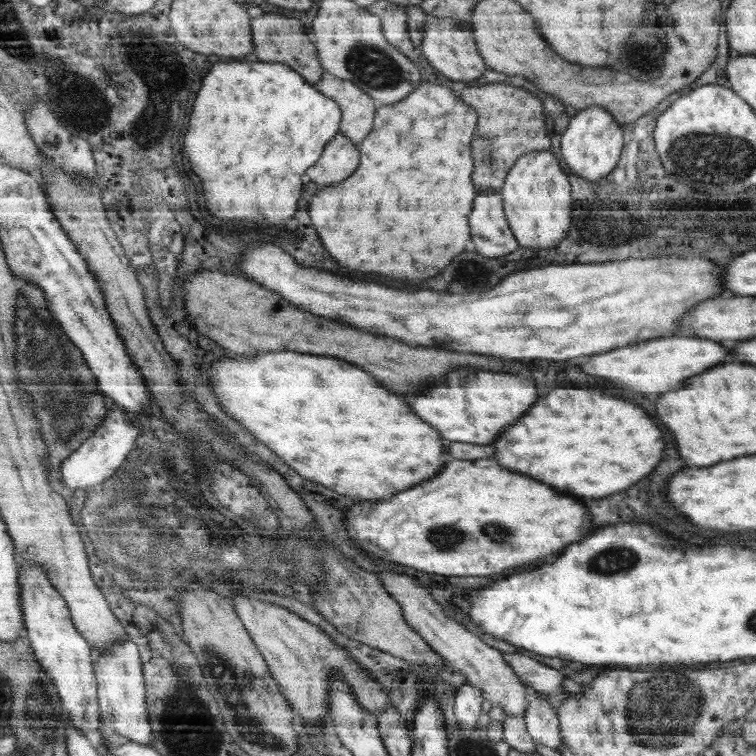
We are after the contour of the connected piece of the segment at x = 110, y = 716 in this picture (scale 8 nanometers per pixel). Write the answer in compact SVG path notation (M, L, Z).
M130 639L110 645L104 656L96 656L96 672L99 680L99 696L104 727L130 738L132 742L151 747L153 729L148 724L148 695L145 690L144 666L141 664L137 644Z

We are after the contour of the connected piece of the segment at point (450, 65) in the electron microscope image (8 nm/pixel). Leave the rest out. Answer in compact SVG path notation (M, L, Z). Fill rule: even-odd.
M427 16L421 44L422 53L438 72L442 72L442 74L451 81L476 80L486 72L486 66L484 66L484 62L482 62L477 44L474 44L472 32L460 30L460 28L456 28L456 24L458 24L458 22L453 18Z

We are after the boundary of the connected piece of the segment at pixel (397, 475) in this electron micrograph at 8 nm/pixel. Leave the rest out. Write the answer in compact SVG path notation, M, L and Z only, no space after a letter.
M282 351L211 364L214 364L212 370L207 369L209 387L220 400L222 410L234 416L254 438L266 444L300 476L328 486L338 494L390 500L394 494L408 490L410 484L416 486L434 478L444 466L442 458L446 456L446 448L442 446L438 430L418 418L400 396L378 386L366 370L360 370L350 362L331 356Z

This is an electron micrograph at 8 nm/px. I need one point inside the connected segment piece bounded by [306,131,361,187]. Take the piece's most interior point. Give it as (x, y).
(340, 158)

